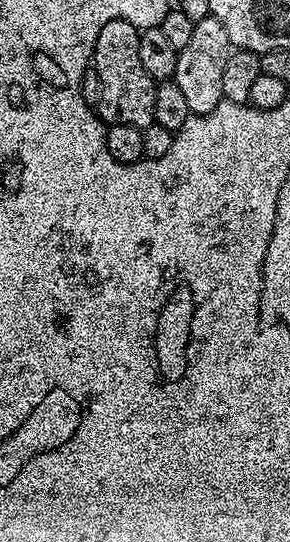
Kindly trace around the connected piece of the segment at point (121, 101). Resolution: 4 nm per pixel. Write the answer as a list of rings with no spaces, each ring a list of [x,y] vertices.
[[[123,19],[108,21],[104,29],[100,29],[100,37],[93,40],[94,58],[92,66],[96,69],[96,77],[100,77],[100,101],[96,108],[98,118],[107,125],[132,125],[133,127],[146,127],[154,122],[154,106],[156,93],[154,88],[156,80],[148,77],[144,65],[140,62],[140,27],[138,23],[129,23]]]

